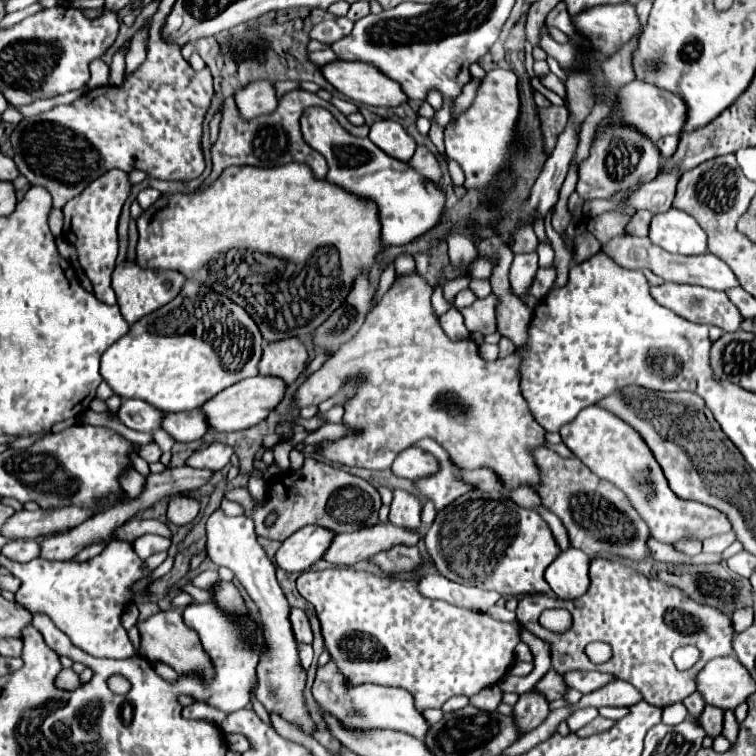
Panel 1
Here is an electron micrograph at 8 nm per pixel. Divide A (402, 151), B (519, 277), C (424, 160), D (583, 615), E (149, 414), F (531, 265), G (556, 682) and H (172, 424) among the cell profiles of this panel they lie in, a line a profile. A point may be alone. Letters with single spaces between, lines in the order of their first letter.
A
B F
C
D
E
G
H

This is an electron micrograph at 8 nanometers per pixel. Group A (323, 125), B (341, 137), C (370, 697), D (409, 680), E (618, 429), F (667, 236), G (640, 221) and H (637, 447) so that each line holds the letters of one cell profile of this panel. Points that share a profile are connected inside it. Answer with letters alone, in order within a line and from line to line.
A B
C
D
E H
F
G

